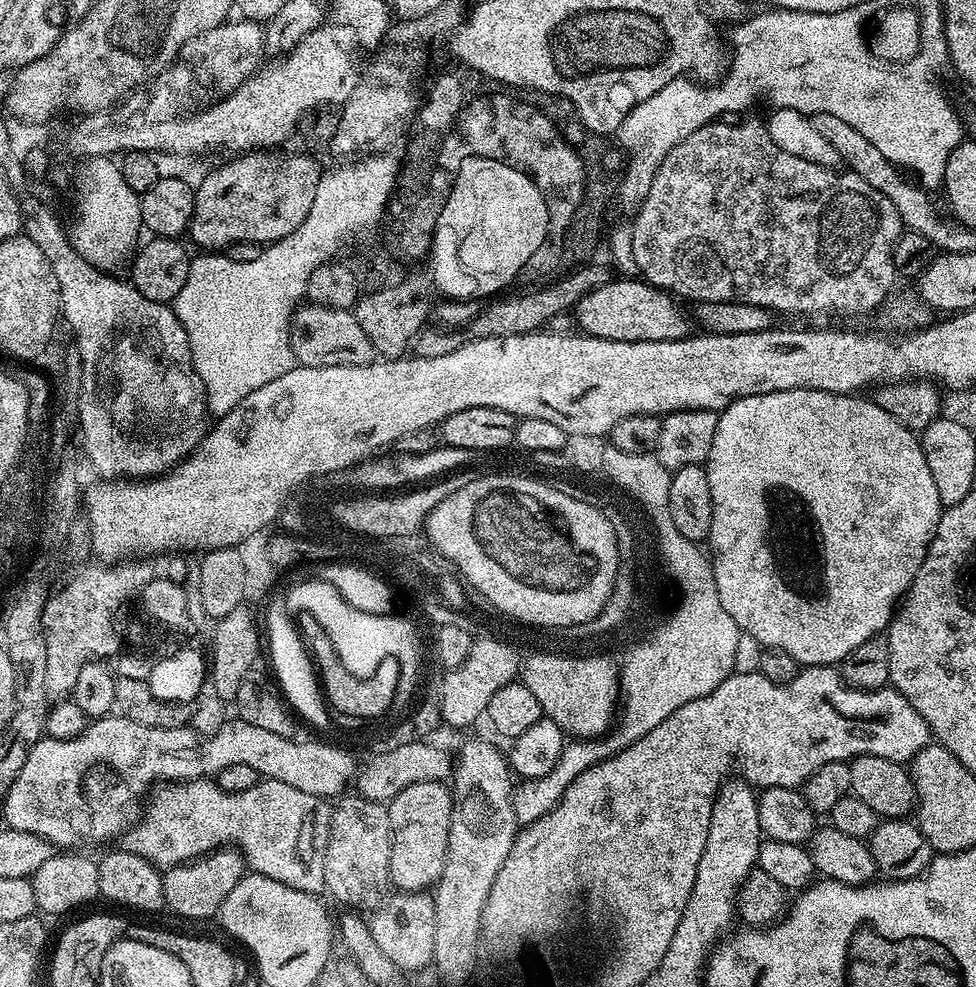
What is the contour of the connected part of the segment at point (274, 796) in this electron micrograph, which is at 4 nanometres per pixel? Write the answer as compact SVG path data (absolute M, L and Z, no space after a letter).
M212 778L172 782L160 790L148 808L148 817L141 824L140 821L133 823L123 833L123 851L146 858L161 870L169 870L203 857L213 849L235 846L243 856L245 865L255 875L274 878L274 882L282 882L294 890L313 894L325 891L324 852L327 850L328 830L333 814L333 805L325 797L308 794L306 790L298 790L286 782L267 778L260 778L256 784L241 792L224 791Z

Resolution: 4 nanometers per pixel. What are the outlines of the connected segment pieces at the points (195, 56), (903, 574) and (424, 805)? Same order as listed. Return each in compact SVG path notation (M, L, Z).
M227 20L216 28L190 38L182 46L179 55L185 65L197 73L202 72L203 78L222 89L222 92L229 92L240 86L263 65L265 59L263 25L254 20L236 20Z
M799 388L798 390L782 390L781 392L771 392L770 394L754 394L741 400L736 400L728 405L718 415L718 426L714 434L712 449L706 461L708 477L710 478L710 494L712 495L712 529L708 535L710 547L710 559L714 570L714 582L718 586L718 598L722 598L722 606L726 606L726 612L730 618L745 633L748 632L763 647L768 650L785 652L790 654L801 666L836 666L839 665L851 652L858 650L862 642L866 642L871 636L879 636L887 629L892 622L892 617L897 611L898 605L903 601L907 591L911 588L918 570L928 553L928 547L932 541L932 536L936 533L936 527L940 521L942 505L938 498L938 486L934 486L934 474L930 474L930 466L926 466L926 454L922 450L917 433L911 432L905 424L898 422L882 406L876 403L875 399L863 400L860 394L845 394L843 392L823 392L822 390L810 390L809 388Z
M439 779L414 782L387 805L392 827L389 870L391 883L397 889L406 892L428 890L443 874L454 797L451 787L440 783Z

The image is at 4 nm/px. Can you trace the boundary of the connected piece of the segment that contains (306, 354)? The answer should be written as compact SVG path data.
M304 302L292 313L292 359L305 368L322 366L363 366L377 359L366 330L358 324L355 311L346 308L324 308Z

